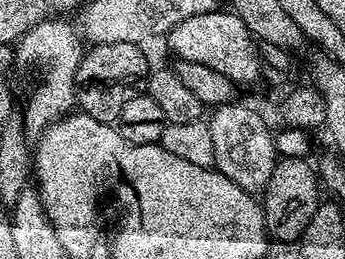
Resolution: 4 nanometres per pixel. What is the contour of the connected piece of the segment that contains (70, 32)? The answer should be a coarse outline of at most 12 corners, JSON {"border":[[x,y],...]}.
{"border":[[67,18],[33,26],[17,42],[21,65],[39,68],[22,109],[42,134],[76,107],[85,53]]}

